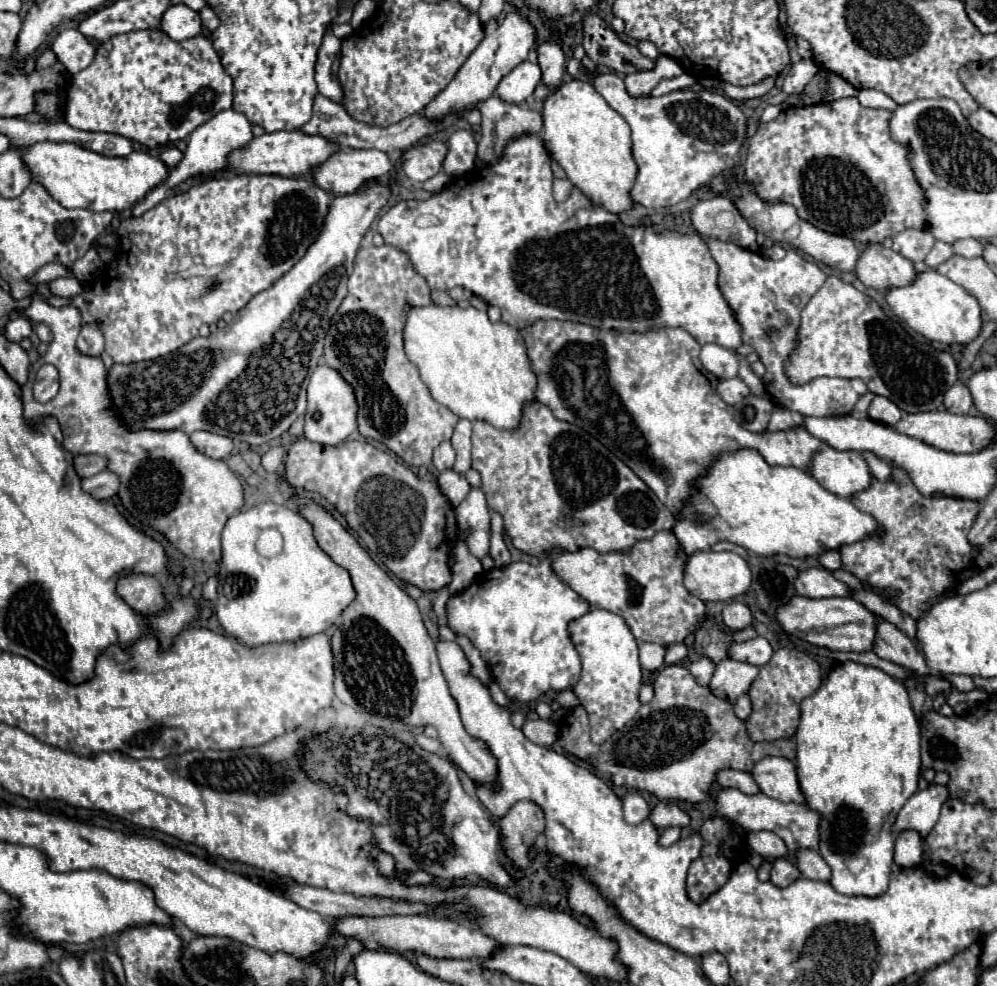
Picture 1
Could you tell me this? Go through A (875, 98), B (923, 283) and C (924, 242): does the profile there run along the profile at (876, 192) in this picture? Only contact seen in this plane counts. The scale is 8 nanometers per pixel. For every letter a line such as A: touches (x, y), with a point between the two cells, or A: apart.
A: touches (872, 108)
B: apart
C: touches (908, 228)

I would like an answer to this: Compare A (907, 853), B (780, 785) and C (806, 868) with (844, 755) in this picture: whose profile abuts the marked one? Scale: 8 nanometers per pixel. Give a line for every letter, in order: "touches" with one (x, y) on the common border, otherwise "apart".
A: touches (893, 847)
B: touches (798, 782)
C: touches (826, 863)

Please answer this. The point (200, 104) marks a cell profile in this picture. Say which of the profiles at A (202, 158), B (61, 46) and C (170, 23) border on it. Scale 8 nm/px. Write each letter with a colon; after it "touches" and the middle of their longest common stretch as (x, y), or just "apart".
A: touches (205, 121)
B: touches (88, 66)
C: touches (175, 39)

